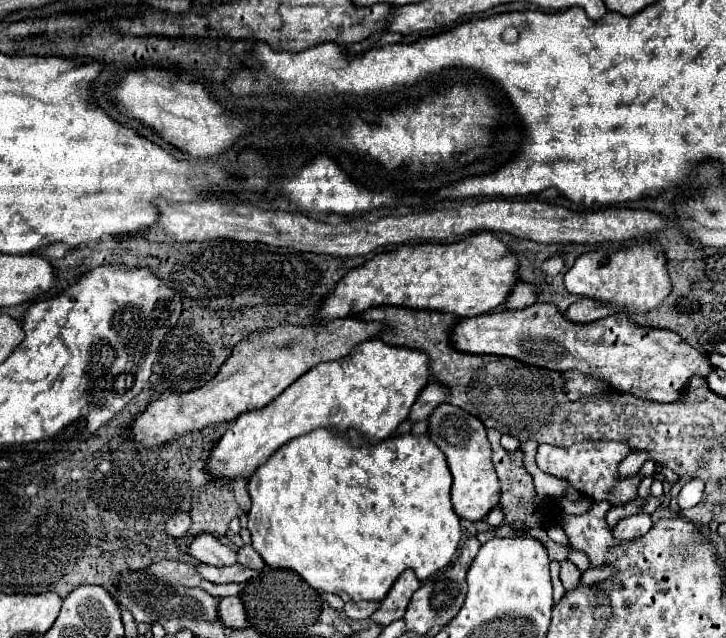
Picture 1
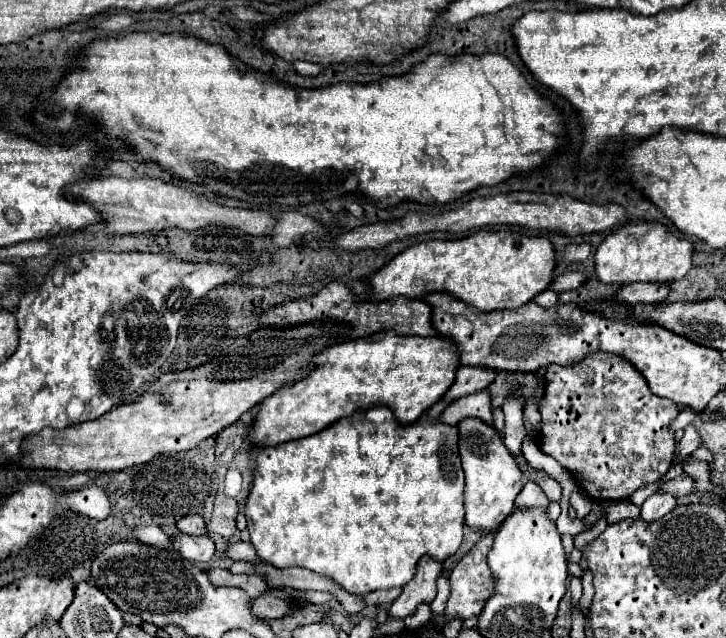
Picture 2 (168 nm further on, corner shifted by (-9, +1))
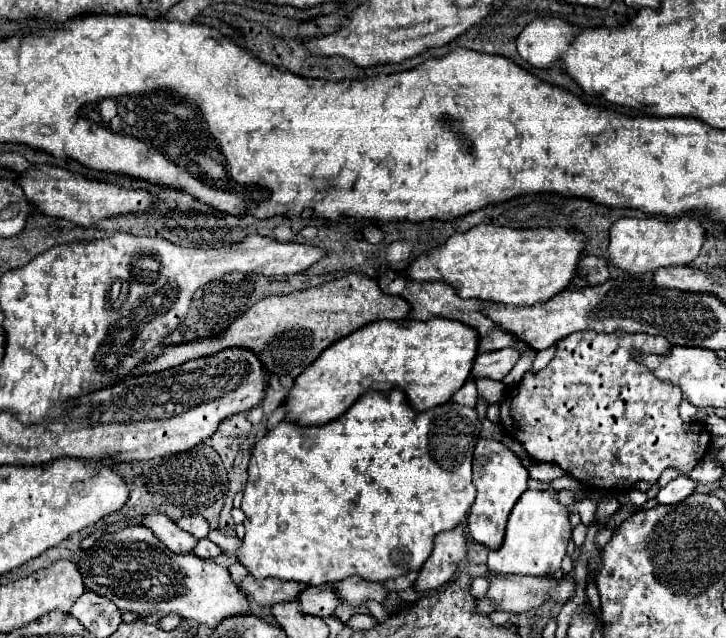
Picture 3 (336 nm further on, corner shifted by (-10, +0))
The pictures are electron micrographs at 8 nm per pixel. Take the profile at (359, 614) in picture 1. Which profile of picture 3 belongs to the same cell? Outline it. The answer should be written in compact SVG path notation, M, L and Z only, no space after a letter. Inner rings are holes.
M409 572L409 574L403 574L403 576L397 576L393 580L387 580L385 586L387 590L395 590L395 592L401 592L405 588L409 588L413 582L417 580L417 572Z

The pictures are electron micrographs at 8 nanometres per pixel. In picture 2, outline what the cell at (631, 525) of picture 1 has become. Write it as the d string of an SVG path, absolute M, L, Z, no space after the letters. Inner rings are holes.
M654 493L640 507L640 517L646 523L654 523L654 521L662 519L666 513L670 513L674 507L676 507L676 499L674 497L662 495L662 493Z

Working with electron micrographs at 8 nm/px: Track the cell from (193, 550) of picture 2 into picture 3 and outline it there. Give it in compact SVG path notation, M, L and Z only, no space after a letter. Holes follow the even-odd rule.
M147 514L147 516L143 516L143 526L147 526L175 554L193 552L193 548L195 548L195 538L189 532L183 532L165 514Z

